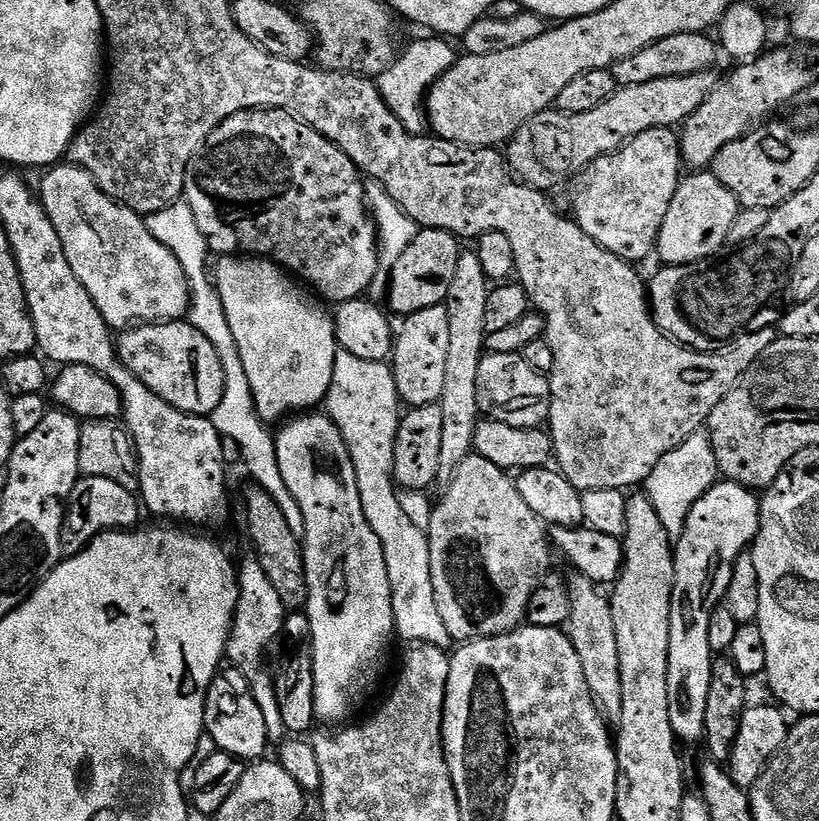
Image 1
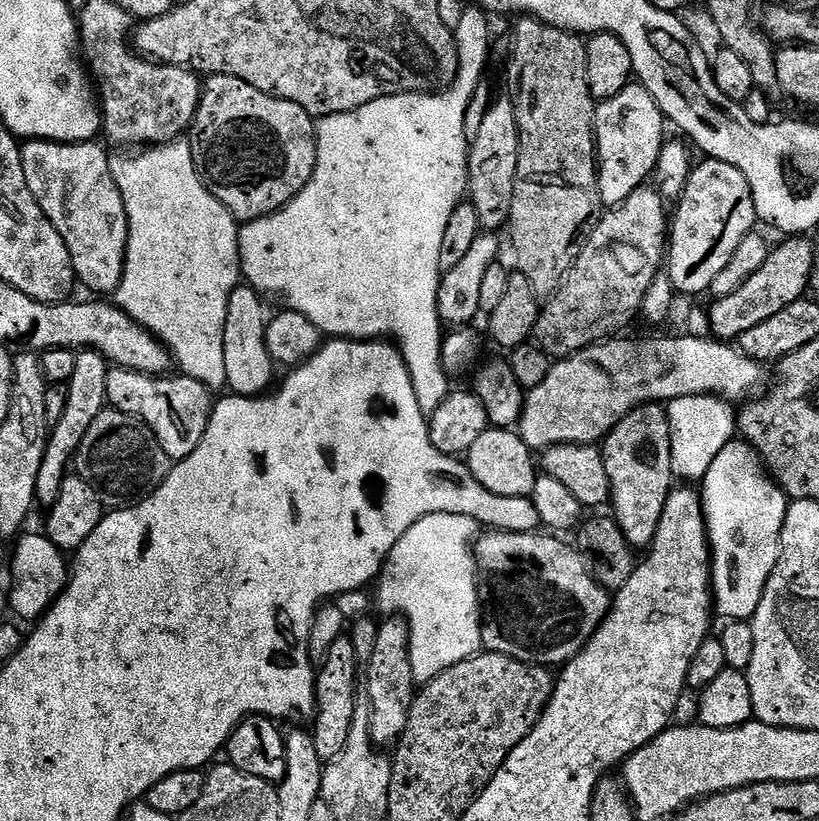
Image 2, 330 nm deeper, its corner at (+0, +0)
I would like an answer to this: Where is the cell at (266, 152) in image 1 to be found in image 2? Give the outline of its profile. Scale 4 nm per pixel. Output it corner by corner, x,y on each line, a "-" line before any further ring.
210,76
203,81
200,105
190,129
194,166
210,194
226,206
237,222
257,220
285,208
311,182
318,158
316,126
313,116
294,102
262,94
242,78

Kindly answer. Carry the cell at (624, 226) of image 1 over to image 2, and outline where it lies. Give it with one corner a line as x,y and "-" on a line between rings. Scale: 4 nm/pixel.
639,82
629,83
614,98
596,105
596,173
605,209
617,208
634,190
645,187
655,173
666,143
666,121
658,102

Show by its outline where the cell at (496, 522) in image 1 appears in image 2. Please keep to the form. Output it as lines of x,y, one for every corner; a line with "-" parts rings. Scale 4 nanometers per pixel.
488,530
477,539
476,566
486,585
487,599
489,596
496,607
482,616
483,647
527,664
563,666
600,629
600,623
608,617
612,596
592,577
588,561
573,545
563,544
563,539
552,534
540,535

